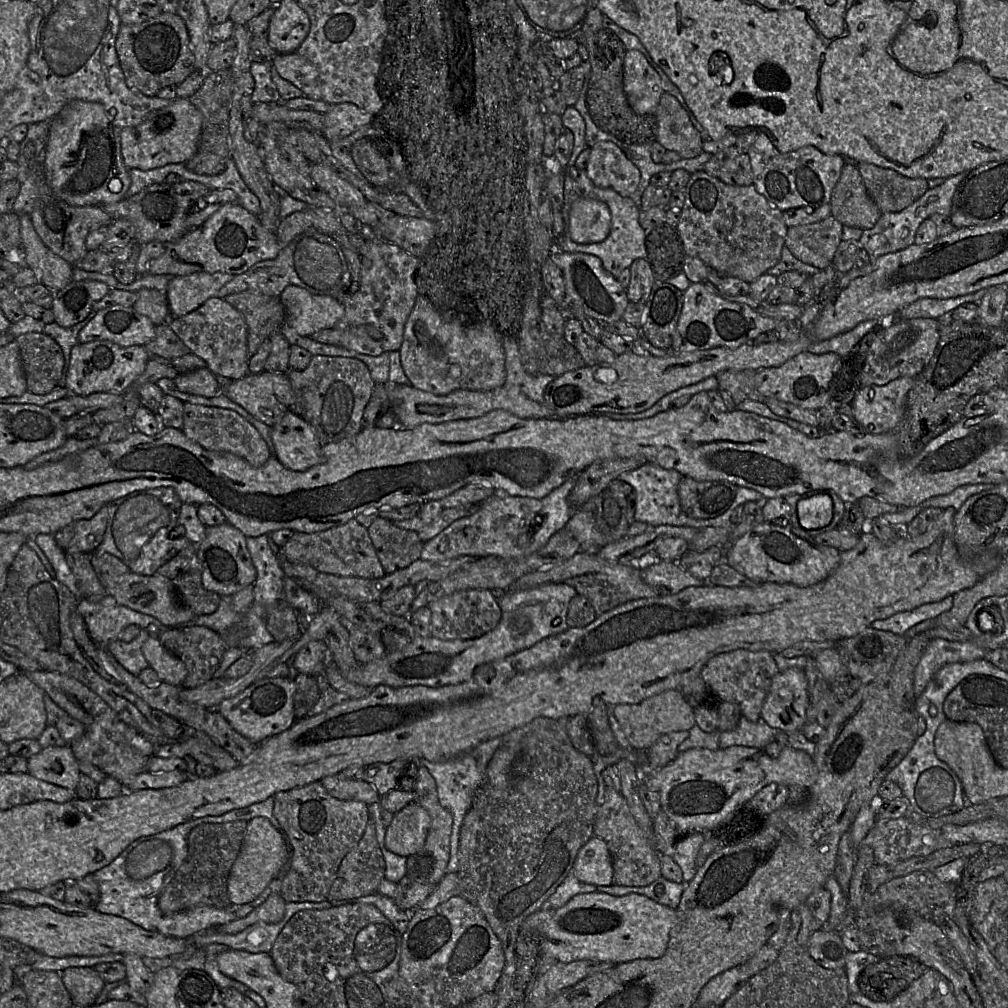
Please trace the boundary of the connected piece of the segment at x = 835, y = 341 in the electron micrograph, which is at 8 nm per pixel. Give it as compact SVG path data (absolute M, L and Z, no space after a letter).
M870 319L860 322L849 331L838 334L826 340L814 340L807 350L814 354L835 352L841 357L847 355L851 349L870 331L880 326L880 320Z

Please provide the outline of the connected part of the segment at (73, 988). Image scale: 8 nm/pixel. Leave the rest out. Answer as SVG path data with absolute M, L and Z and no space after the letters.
M69 967L60 976L73 1004L81 1007L95 1005L105 985L93 967Z

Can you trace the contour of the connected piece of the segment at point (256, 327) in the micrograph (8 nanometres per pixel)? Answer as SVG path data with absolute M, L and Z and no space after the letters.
M246 290L227 295L224 300L240 311L248 329L247 350L251 357L261 345L286 324L285 309L280 296L269 296L259 291Z

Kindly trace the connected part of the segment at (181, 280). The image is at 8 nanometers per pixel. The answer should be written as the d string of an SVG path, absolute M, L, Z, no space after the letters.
M195 272L171 277L167 287L167 300L172 318L184 316L215 296L234 275L222 272Z

